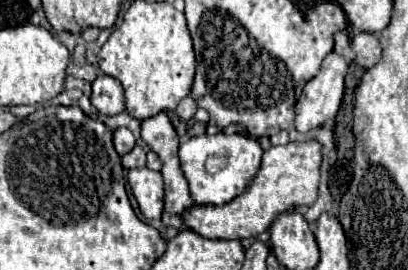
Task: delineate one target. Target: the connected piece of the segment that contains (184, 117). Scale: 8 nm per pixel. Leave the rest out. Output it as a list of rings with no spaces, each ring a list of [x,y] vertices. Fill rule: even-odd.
[[[187,96],[187,98],[183,98],[183,100],[179,102],[175,114],[177,114],[177,118],[179,118],[181,122],[189,122],[189,120],[193,118],[195,110],[197,110],[197,104],[193,104],[193,98]]]

